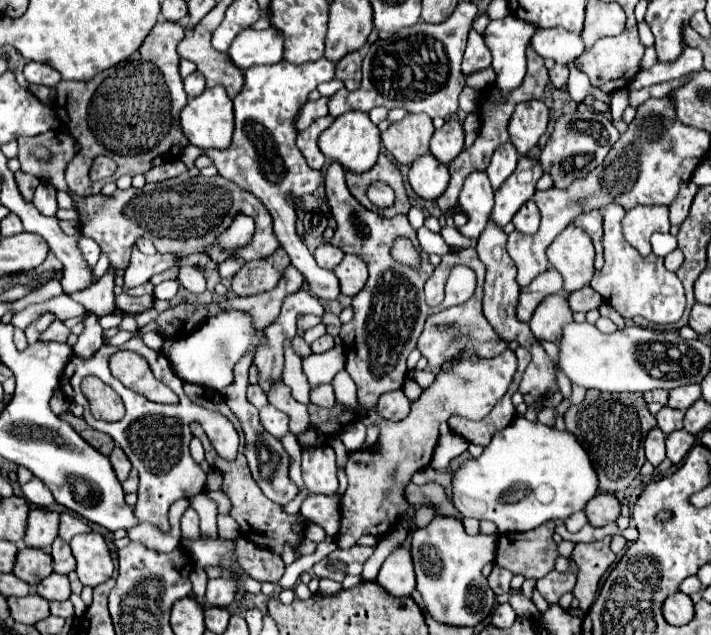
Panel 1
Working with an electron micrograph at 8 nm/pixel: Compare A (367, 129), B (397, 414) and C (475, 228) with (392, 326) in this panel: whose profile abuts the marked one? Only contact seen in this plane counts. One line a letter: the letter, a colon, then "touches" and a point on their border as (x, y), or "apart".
A: touches (338, 162)
B: touches (386, 392)
C: apart

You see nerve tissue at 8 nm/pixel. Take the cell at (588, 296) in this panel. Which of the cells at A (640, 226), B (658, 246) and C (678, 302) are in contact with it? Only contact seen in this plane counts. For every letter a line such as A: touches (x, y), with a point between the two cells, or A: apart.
A: apart
B: apart
C: touches (597, 292)

